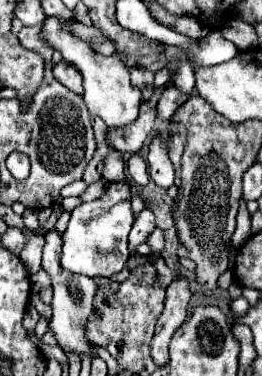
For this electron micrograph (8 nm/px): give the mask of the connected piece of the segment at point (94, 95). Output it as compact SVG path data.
M48 16L44 20L44 30L42 30L42 38L54 48L62 52L62 58L70 64L74 64L82 76L84 76L84 102L88 106L88 112L92 116L100 116L106 126L128 126L138 118L138 110L140 110L140 90L134 88L130 84L130 72L124 66L124 62L120 60L118 54L112 56L100 56L96 54L86 42L78 40L76 36L72 36L66 28L72 26L72 20L62 20L58 16Z

